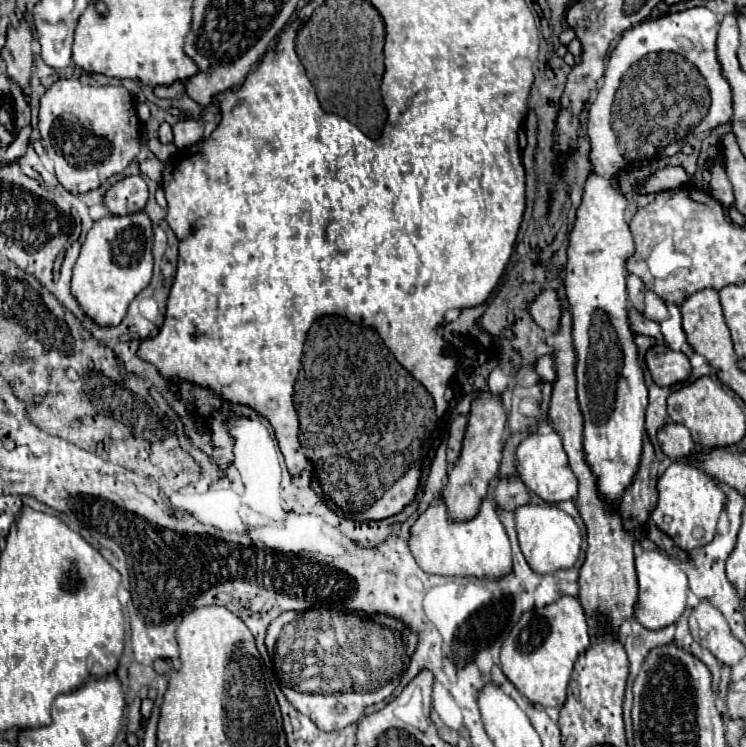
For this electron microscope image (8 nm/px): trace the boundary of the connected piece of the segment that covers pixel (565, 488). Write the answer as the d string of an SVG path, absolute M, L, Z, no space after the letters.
M553 431L549 435L541 433L531 433L527 439L521 441L521 445L515 451L517 461L519 461L519 475L521 481L527 485L529 491L539 495L547 503L559 503L559 501L569 501L577 497L577 477L573 475L567 455L561 445L561 437Z

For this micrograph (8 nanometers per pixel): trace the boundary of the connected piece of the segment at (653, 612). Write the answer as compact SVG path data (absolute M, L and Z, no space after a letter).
M639 551L635 557L635 569L639 581L639 601L637 601L635 619L651 631L673 625L687 607L689 583L681 567L677 567L677 563L661 551Z

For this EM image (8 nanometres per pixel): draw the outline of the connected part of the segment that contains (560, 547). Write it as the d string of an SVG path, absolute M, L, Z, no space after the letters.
M523 505L515 511L515 523L521 551L535 573L547 575L559 569L571 569L577 563L581 553L581 531L573 517L557 505Z

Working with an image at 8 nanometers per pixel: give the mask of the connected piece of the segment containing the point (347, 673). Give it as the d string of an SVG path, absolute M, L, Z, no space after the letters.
M309 609L309 611L301 611L301 613L295 611L287 611L282 613L277 619L271 622L267 629L267 651L270 655L275 657L275 669L279 673L279 679L281 679L281 691L285 693L285 697L289 699L289 703L303 715L307 715L319 729L323 731L335 731L335 729L343 729L347 725L353 725L361 719L363 715L363 709L369 707L369 705L375 705L375 703L381 703L385 701L393 689L399 685L399 679L401 679L401 673L405 671L405 665L407 665L407 653L409 653L409 659L411 659L411 651L417 647L417 635L413 631L409 631L409 627L405 627L405 623L401 623L399 619L393 619L389 615L379 615L379 617L367 617L363 613L341 613L337 609Z

